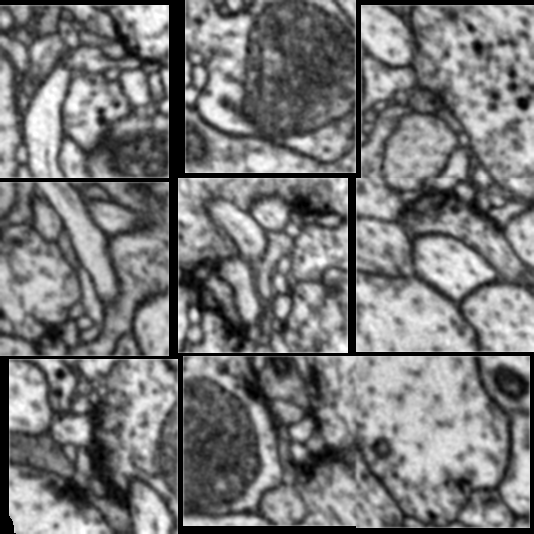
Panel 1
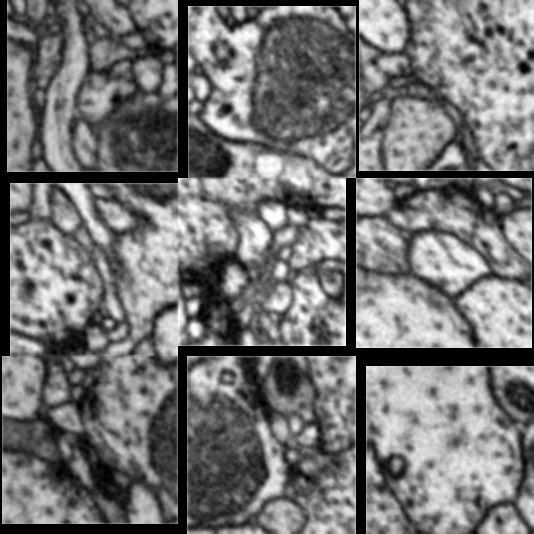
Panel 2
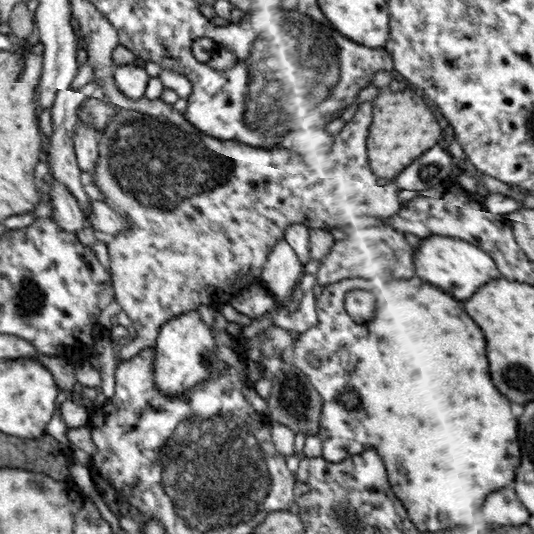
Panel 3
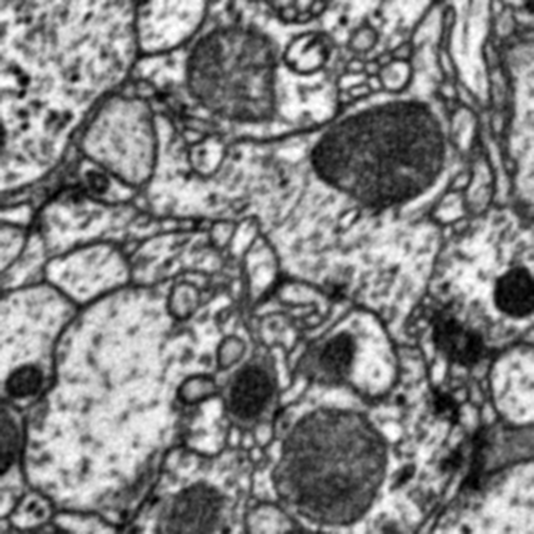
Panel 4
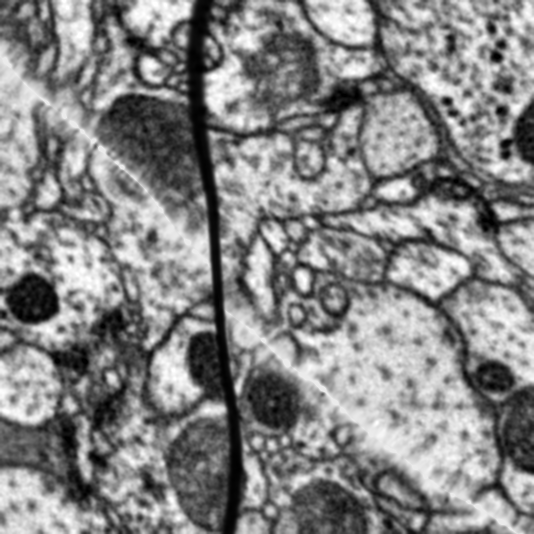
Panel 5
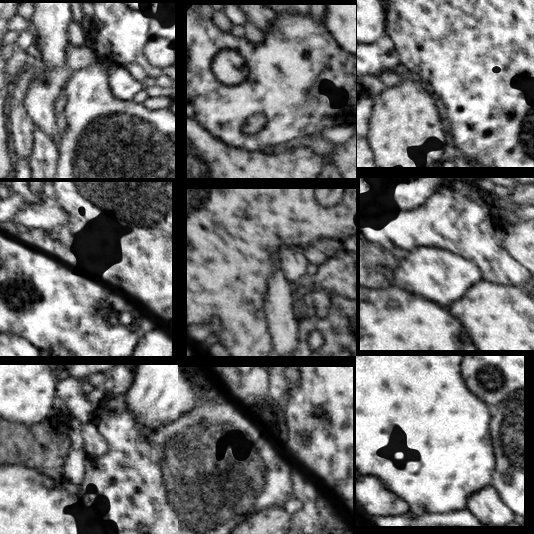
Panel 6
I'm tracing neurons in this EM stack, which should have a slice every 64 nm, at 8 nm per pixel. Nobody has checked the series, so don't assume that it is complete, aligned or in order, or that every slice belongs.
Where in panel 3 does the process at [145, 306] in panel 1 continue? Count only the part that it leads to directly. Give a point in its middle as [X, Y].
[186, 350]

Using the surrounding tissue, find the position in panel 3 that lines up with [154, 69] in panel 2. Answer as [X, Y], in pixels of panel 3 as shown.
[140, 80]

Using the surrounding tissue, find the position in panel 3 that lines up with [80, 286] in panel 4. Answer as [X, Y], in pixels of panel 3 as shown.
[460, 281]

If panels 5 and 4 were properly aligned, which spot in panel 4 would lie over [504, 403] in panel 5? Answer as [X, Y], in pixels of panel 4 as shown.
[17, 407]

